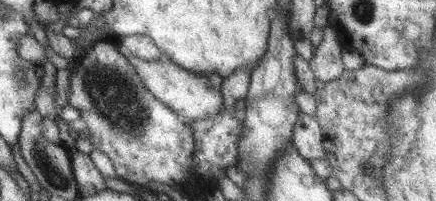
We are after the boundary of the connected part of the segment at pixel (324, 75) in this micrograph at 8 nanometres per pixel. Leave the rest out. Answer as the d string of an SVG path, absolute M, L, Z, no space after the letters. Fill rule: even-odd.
M327 25L323 27L323 41L315 48L311 69L319 81L333 81L346 70L341 61L341 51L344 47L337 31Z

